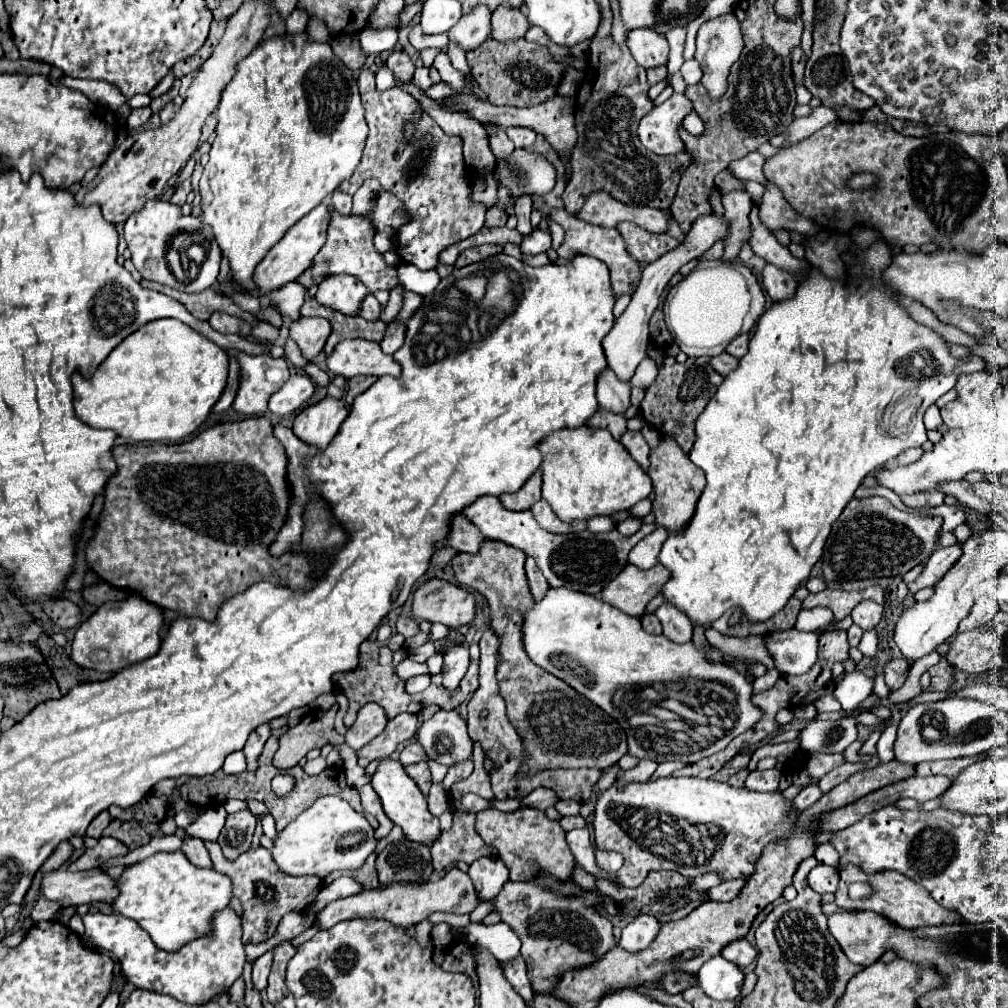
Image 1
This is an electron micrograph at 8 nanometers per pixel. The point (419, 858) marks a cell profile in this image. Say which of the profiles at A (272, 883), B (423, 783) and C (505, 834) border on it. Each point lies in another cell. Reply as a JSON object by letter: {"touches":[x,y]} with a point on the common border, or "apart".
{"A":"apart","B":"apart","C":"apart"}

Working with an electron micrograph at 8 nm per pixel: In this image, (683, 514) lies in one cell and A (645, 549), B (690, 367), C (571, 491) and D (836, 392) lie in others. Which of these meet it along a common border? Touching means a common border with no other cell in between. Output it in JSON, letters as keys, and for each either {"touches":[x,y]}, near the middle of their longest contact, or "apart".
{"A":{"touches":[664,527]},"B":{"touches":[676,443]},"C":{"touches":[651,483]},"D":{"touches":[699,494]}}

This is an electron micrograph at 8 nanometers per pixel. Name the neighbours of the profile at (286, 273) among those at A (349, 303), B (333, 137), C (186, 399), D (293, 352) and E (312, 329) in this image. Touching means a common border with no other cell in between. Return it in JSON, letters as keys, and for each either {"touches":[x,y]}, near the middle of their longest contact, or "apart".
{"A":"apart","B":{"touches":[273,246]},"C":"apart","D":"apart","E":"apart"}

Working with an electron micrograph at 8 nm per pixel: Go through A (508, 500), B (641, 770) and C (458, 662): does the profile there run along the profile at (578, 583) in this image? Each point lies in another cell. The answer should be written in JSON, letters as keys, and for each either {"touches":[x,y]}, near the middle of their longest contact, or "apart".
{"A":{"touches":[510,509]},"B":"apart","C":"apart"}

